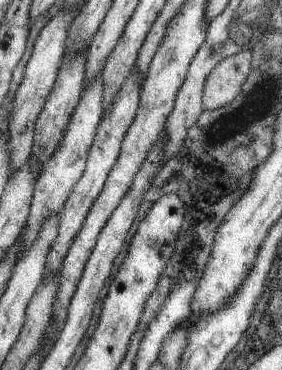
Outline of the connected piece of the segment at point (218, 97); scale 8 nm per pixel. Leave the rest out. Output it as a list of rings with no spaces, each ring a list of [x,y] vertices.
[[[250,50],[228,56],[208,76],[204,92],[204,109],[215,110],[231,104],[239,95],[244,82],[251,75]]]

